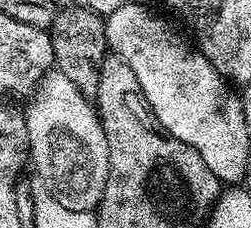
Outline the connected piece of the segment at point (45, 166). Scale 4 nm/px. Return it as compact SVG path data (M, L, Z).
M53 70L40 81L30 103L32 105L26 111L28 151L31 167L36 167L36 172L40 175L39 183L54 199L62 202L66 210L92 212L99 208L108 177L108 147L106 134L102 130L102 122L93 101L84 97L77 86L66 78L66 74Z

